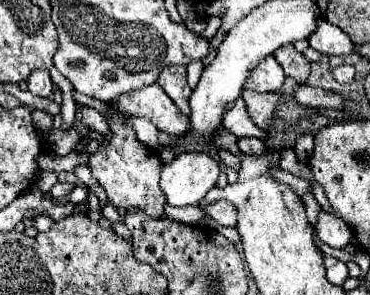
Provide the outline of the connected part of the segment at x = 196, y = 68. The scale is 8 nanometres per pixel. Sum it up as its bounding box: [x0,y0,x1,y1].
[188,62,204,90]

